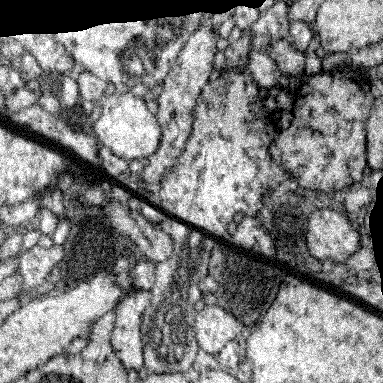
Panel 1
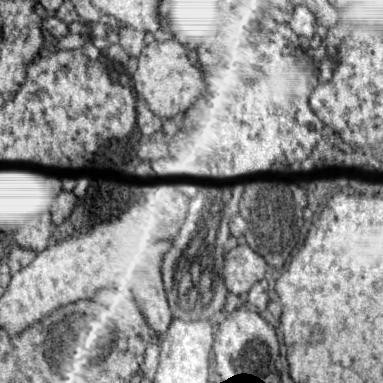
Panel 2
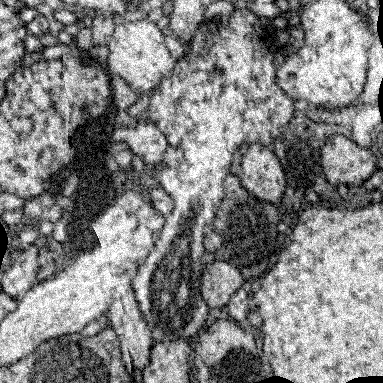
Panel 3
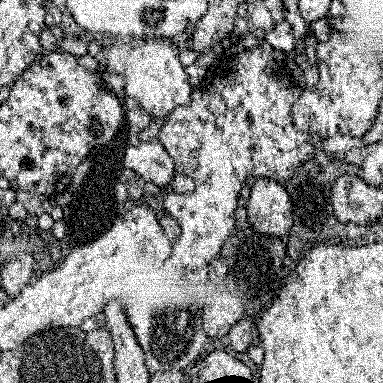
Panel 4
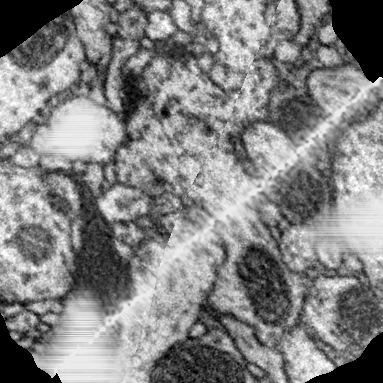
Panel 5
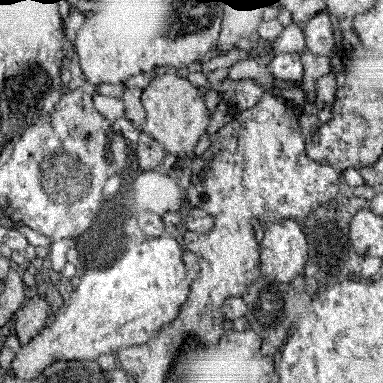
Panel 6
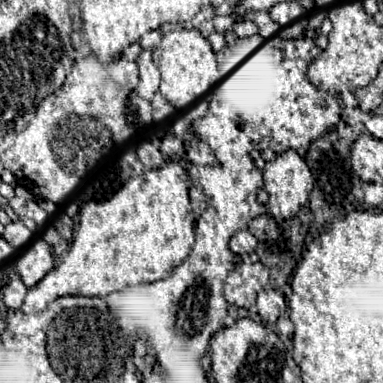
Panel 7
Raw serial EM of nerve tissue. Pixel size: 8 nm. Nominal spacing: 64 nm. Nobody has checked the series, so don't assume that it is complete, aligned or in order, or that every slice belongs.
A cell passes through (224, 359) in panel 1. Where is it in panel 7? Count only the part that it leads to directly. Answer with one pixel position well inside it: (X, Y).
(271, 304)

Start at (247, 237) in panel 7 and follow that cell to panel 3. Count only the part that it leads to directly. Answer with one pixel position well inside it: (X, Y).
(213, 242)

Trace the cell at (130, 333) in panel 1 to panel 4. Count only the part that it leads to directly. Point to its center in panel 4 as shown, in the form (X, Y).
(130, 362)

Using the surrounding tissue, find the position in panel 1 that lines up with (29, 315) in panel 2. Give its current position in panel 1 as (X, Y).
(8, 371)

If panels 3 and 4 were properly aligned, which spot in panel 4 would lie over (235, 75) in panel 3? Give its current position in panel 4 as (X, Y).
(248, 105)

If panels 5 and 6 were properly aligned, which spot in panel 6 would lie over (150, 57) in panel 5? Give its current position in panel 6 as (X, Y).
(264, 88)

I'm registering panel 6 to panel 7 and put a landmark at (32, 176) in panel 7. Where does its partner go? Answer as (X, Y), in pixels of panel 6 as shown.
(14, 207)

